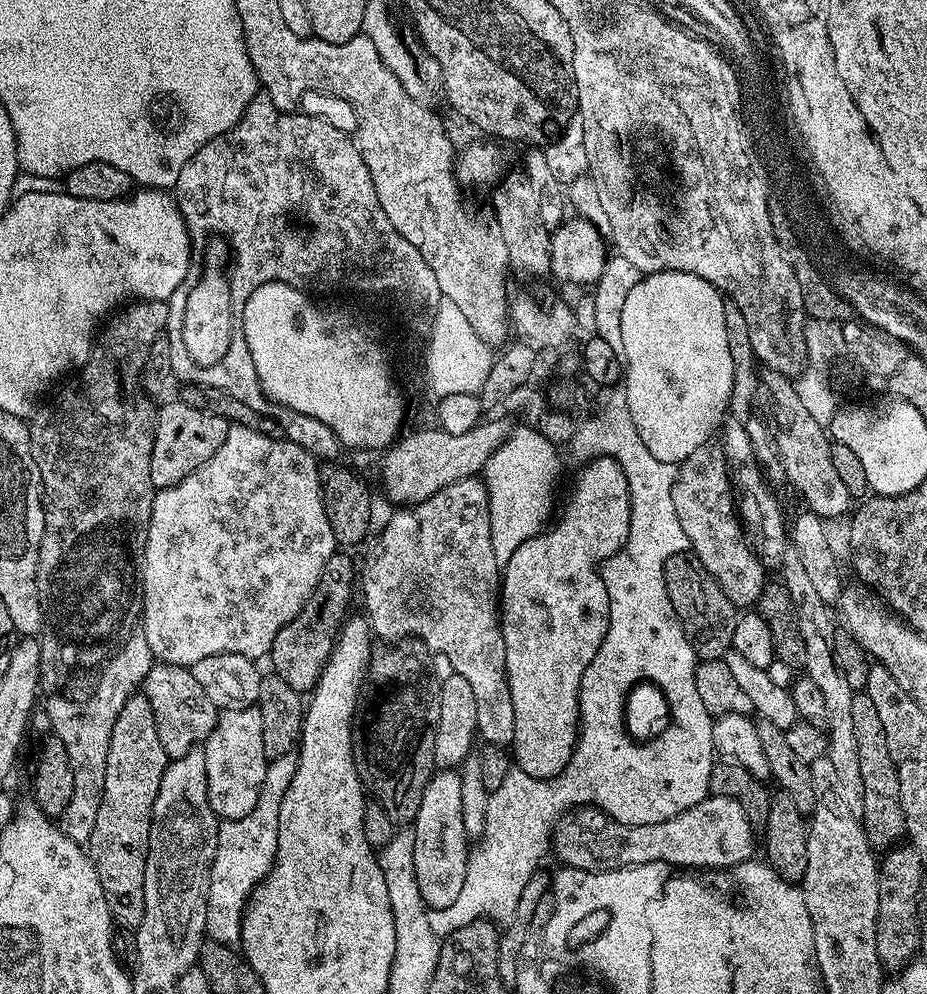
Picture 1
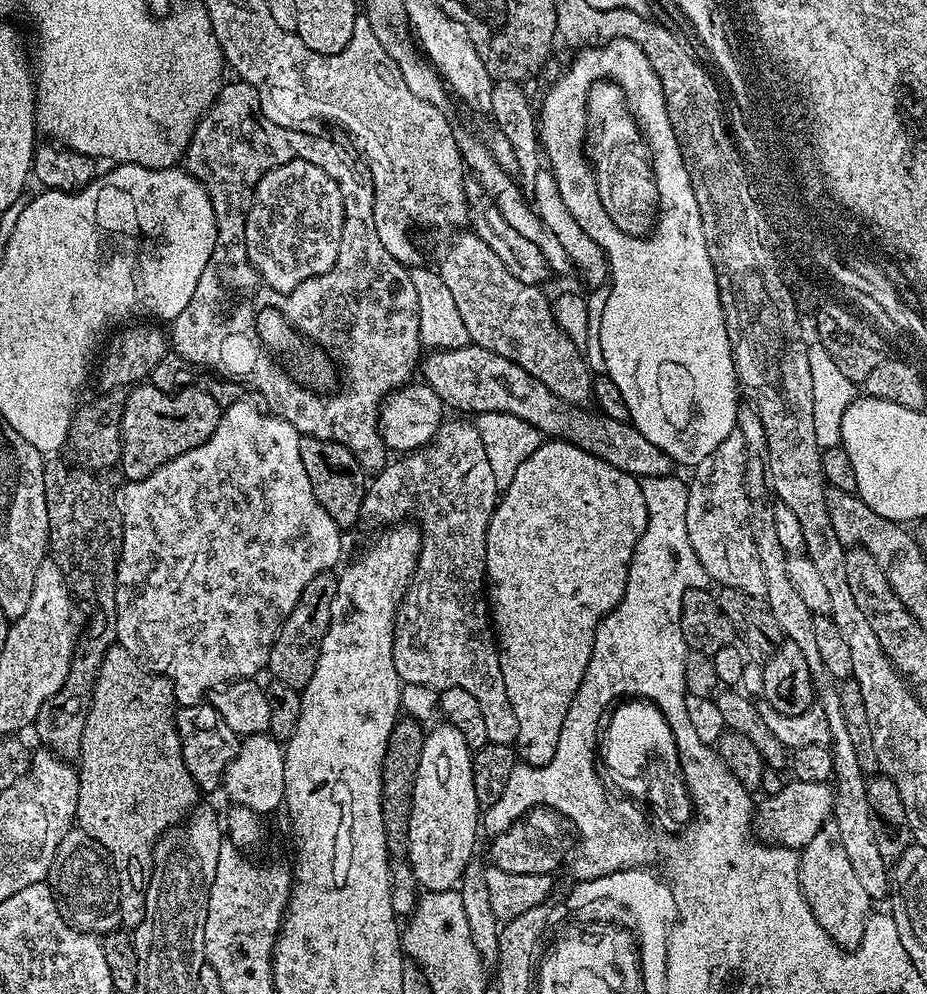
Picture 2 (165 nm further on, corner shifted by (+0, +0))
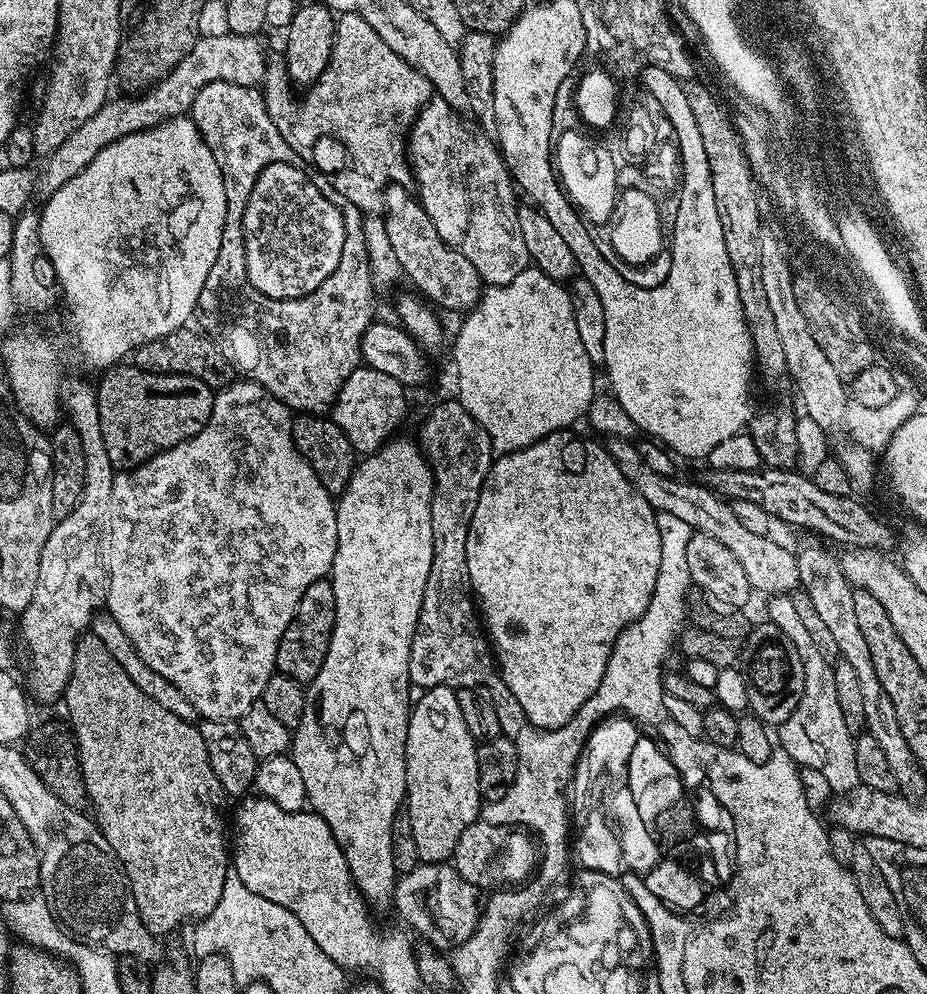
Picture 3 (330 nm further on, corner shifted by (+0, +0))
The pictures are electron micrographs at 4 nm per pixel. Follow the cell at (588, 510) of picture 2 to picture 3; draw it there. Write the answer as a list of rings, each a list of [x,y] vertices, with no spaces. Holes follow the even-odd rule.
[[[572,430],[551,432],[549,436],[543,436],[540,440],[534,441],[530,446],[519,448],[517,452],[506,452],[497,455],[493,459],[492,468],[486,474],[482,490],[478,494],[478,506],[474,506],[474,518],[470,518],[470,530],[466,534],[466,566],[470,574],[470,582],[472,583],[475,599],[478,601],[479,611],[482,613],[483,627],[486,629],[486,635],[491,647],[494,649],[495,659],[498,661],[500,677],[506,682],[510,694],[514,694],[518,706],[522,706],[529,725],[546,732],[553,732],[555,728],[563,728],[566,722],[569,722],[570,718],[574,717],[575,711],[586,702],[586,698],[590,698],[590,694],[594,694],[598,682],[602,682],[602,674],[606,672],[606,662],[610,658],[614,642],[622,634],[622,630],[626,630],[626,626],[635,622],[646,610],[646,606],[654,594],[654,582],[658,582],[658,566],[662,566],[662,538],[658,530],[656,511],[646,502],[646,498],[642,498],[642,494],[638,494],[638,490],[629,482],[626,474],[622,474],[622,470],[618,470],[614,458],[610,458],[607,447],[603,443],[595,444],[592,440],[583,440],[582,437],[575,436],[574,433],[575,431]]]

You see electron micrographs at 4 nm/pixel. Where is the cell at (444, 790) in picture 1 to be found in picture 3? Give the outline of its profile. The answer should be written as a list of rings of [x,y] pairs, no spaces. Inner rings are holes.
[[[429,688],[422,702],[410,708],[406,730],[406,811],[418,854],[425,864],[438,864],[451,857],[462,830],[482,812],[478,786],[478,741],[466,730],[456,689]]]

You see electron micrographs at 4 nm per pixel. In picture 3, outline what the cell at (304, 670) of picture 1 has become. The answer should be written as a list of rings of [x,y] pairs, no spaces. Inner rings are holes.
[[[325,578],[306,586],[306,594],[298,602],[298,610],[286,626],[286,634],[282,634],[278,654],[276,655],[276,672],[289,676],[305,686],[312,683],[318,670],[322,670],[322,662],[326,658],[326,650],[330,646],[330,638],[334,630],[334,590],[331,579]]]

